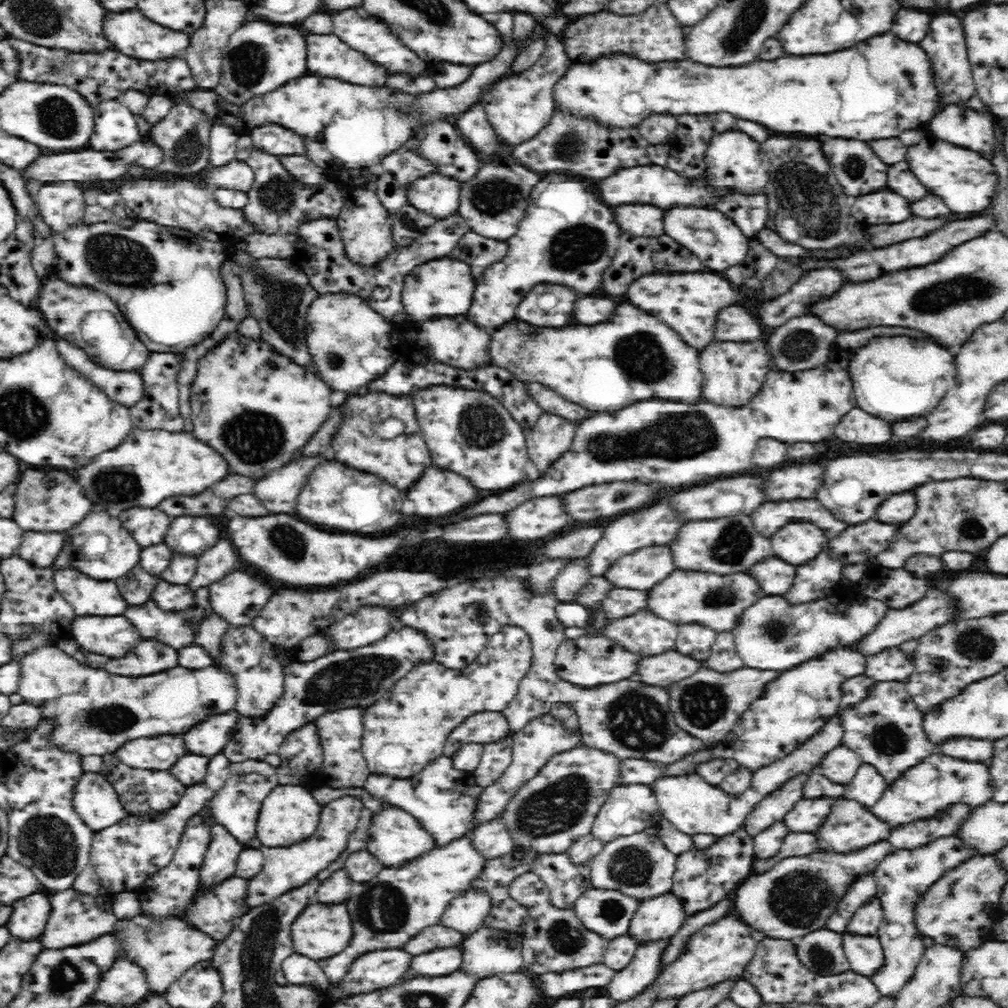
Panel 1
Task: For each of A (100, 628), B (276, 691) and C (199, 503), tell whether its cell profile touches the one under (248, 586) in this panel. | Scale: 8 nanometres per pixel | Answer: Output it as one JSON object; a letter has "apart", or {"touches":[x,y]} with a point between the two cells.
{"A":"apart","B":{"touches":[241,625]},"C":"apart"}

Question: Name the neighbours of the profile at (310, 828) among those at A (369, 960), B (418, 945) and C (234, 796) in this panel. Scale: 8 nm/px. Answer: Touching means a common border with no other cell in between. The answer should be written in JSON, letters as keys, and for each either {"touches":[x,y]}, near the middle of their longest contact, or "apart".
{"A":"apart","B":"apart","C":{"touches":[261,808]}}

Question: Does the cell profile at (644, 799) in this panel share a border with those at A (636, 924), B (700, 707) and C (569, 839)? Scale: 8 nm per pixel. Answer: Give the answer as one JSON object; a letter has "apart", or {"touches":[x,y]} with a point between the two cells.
{"A":"apart","B":"apart","C":{"touches":[603,804]}}

